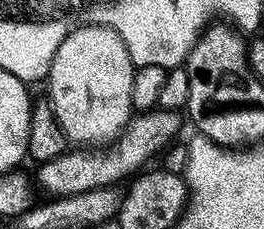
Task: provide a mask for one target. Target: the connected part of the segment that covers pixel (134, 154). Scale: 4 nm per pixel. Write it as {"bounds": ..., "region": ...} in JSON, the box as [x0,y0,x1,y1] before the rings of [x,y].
{"bounds":[37,110,179,198],"region":[[[152,110],[132,119],[123,130],[123,135],[106,150],[67,150],[55,160],[38,165],[37,184],[44,188],[51,198],[79,196],[82,192],[94,192],[96,188],[110,188],[118,185],[118,180],[126,181],[140,171],[139,168],[158,148],[166,149],[171,139],[179,132],[178,115],[174,111]]]}

